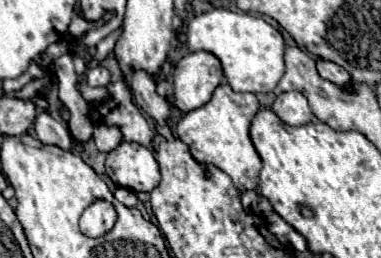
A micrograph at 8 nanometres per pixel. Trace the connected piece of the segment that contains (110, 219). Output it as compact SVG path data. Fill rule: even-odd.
M97 199L81 215L83 235L87 235L87 237L103 237L113 229L115 221L117 221L117 211L115 211L113 203Z

